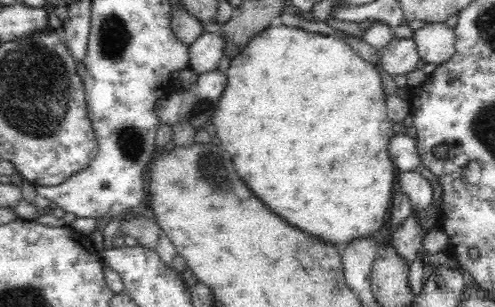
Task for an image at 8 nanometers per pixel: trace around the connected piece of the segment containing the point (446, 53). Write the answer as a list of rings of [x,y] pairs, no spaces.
[[[445,23],[427,24],[415,31],[413,37],[425,63],[443,64],[456,51],[456,34]]]

